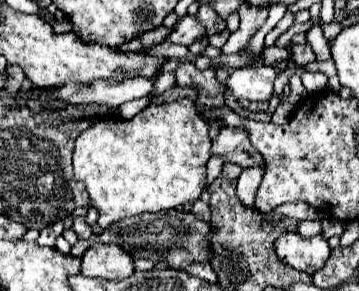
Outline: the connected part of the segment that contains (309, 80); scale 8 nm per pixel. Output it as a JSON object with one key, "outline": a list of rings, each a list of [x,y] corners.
{"outline":[[[305,71],[302,75],[302,83],[308,89],[308,93],[320,93],[328,87],[328,79],[324,73]]]}

